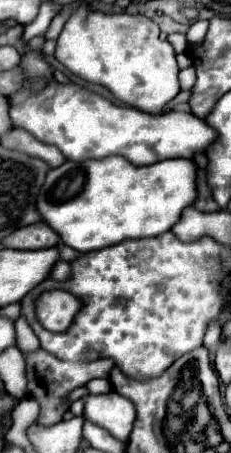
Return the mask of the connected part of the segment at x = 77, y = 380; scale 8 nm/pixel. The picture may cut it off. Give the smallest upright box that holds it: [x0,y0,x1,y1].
[26,349,114,425]

